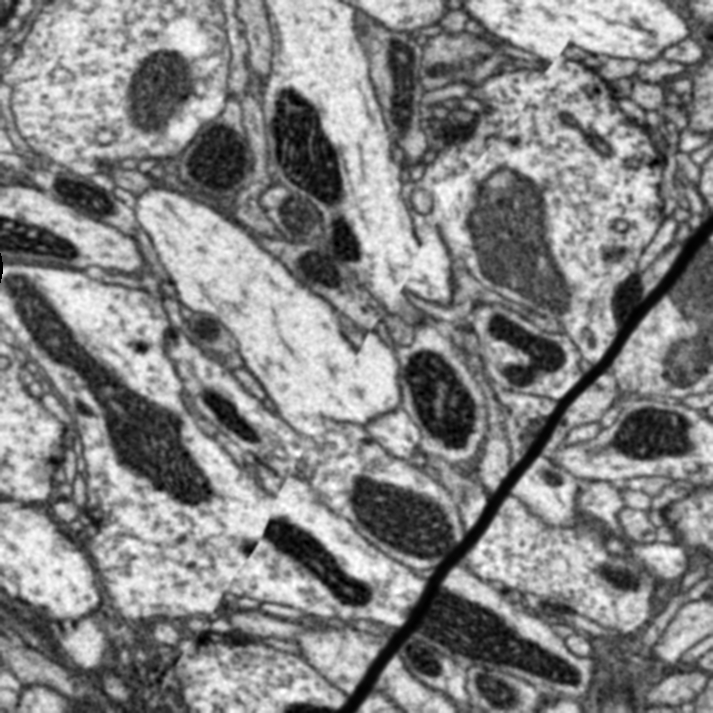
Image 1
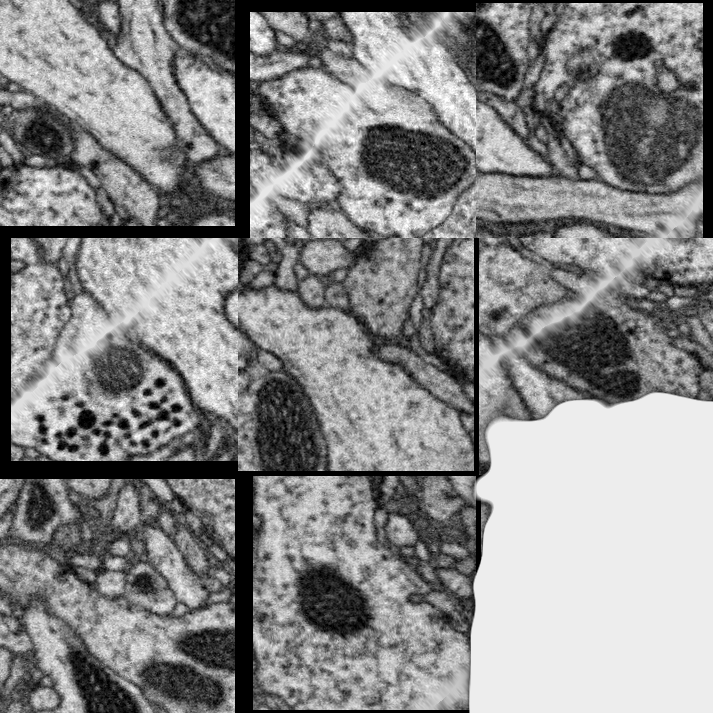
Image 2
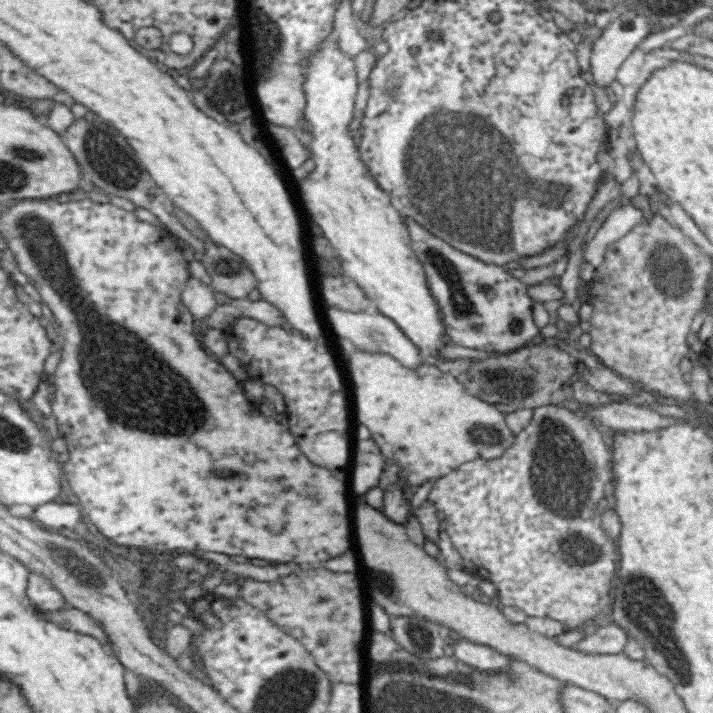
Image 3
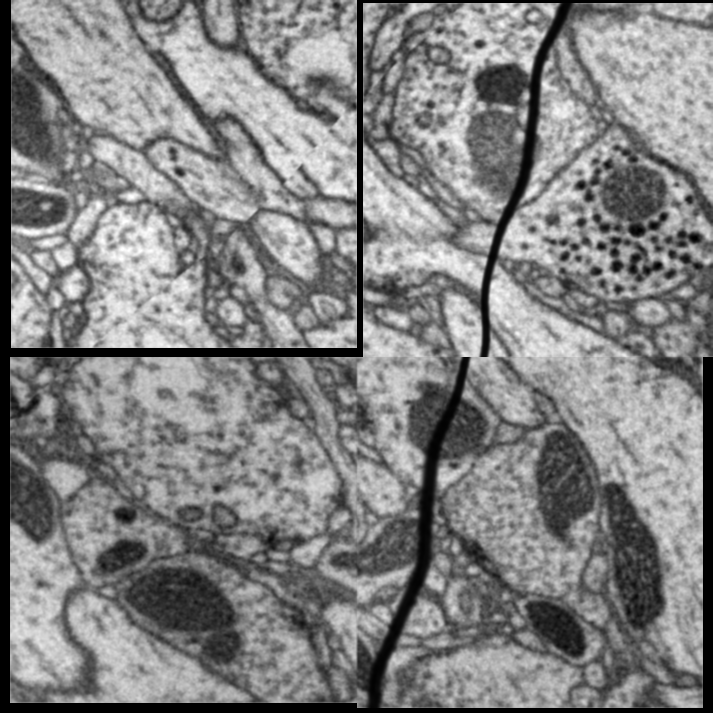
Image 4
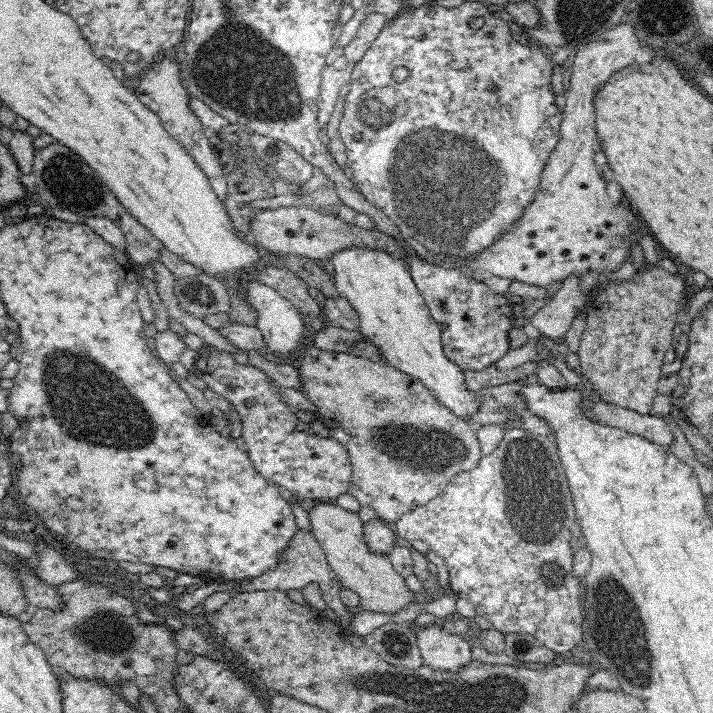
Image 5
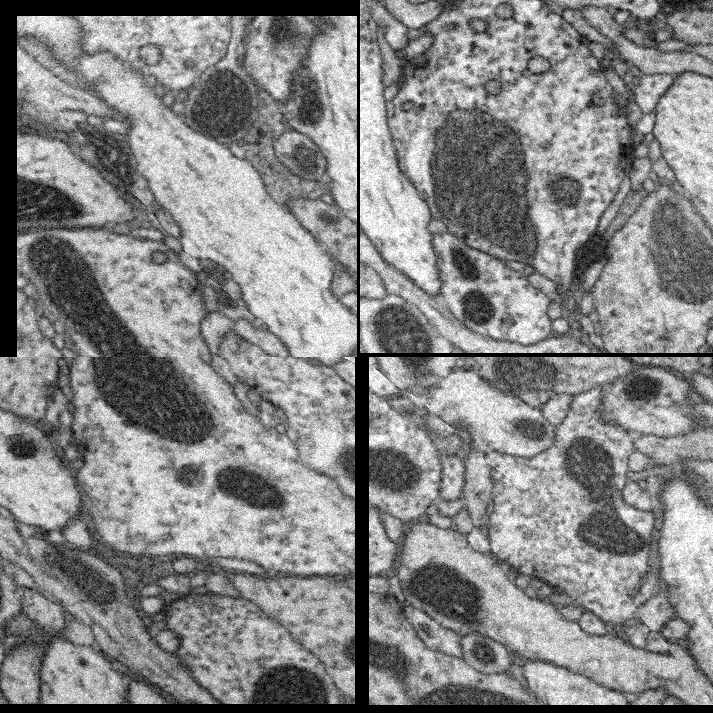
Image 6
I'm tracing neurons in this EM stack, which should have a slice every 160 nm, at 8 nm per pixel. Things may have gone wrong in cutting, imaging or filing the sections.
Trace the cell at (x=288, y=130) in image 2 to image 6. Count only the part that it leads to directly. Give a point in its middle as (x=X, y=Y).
(x=498, y=422)

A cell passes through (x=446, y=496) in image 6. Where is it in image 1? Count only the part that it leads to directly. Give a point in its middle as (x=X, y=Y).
(x=472, y=500)

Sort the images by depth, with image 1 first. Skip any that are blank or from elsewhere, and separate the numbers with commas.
1, 6, 3, 5, 2, 4

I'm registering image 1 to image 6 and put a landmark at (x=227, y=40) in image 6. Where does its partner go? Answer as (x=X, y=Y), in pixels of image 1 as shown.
(x=222, y=98)

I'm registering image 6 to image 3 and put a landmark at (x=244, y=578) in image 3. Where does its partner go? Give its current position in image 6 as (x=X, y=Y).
(x=253, y=586)

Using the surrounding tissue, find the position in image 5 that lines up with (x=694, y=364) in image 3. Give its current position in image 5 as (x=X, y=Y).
(x=670, y=391)

